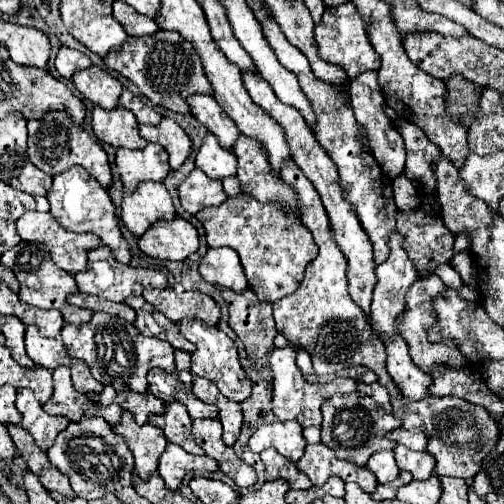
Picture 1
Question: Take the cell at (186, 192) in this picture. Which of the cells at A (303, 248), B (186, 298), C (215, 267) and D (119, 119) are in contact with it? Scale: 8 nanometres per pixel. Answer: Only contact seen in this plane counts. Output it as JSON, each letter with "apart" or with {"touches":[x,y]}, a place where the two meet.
{"A":{"touches":[210,206]},"B":"apart","C":"apart","D":"apart"}

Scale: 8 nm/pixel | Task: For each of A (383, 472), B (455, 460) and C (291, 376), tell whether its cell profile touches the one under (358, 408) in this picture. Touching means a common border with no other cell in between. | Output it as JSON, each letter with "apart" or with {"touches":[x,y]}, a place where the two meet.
{"A":{"touches":[377,451]},"B":{"touches":[399,418]},"C":{"touches":[328,398]}}

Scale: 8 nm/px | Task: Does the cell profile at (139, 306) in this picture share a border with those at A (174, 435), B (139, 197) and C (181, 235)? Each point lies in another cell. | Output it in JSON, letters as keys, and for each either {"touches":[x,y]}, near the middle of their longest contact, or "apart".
{"A":"apart","B":"apart","C":"apart"}

